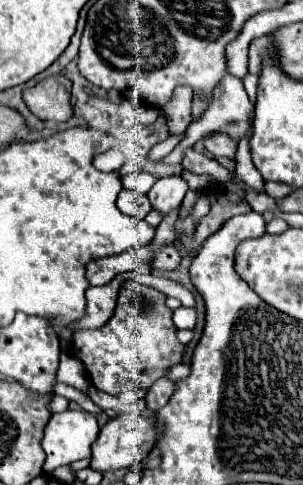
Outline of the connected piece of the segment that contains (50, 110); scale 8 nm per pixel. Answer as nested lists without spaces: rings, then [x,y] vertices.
[[[63,74],[47,76],[37,86],[23,92],[27,108],[37,118],[53,122],[67,122],[73,116],[69,96],[71,96],[71,80]]]

